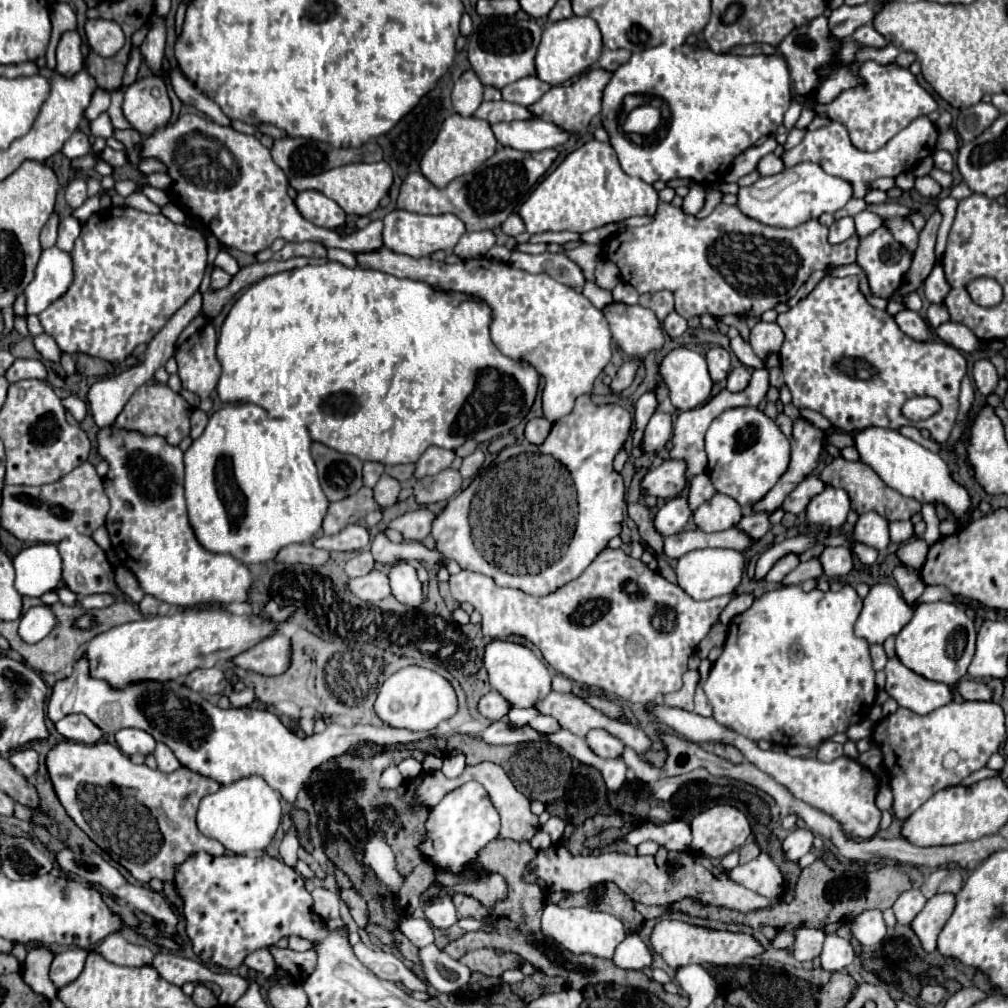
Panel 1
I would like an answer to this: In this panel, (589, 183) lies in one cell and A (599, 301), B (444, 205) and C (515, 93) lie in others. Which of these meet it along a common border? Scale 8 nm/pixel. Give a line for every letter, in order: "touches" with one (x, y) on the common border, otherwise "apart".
A: apart
B: touches (534, 187)
C: apart

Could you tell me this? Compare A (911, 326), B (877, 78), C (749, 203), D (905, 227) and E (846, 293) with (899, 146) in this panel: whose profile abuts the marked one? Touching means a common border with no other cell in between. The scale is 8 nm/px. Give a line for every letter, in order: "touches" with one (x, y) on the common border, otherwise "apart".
A: apart
B: touches (881, 146)
C: touches (825, 172)
D: apart
E: apart

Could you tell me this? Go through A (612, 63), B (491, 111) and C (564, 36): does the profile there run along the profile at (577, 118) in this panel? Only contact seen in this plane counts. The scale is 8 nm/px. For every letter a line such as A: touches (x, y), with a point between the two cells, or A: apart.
A: touches (603, 68)
B: touches (531, 111)
C: touches (586, 70)

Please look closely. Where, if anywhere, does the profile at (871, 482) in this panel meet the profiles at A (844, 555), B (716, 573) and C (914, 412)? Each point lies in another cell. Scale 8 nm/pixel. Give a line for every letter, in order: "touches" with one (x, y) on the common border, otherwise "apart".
A: apart
B: apart
C: apart

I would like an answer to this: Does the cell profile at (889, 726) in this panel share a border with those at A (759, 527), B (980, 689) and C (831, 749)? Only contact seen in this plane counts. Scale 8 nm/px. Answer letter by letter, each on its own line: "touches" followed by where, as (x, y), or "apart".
A: apart
B: touches (977, 700)
C: apart

